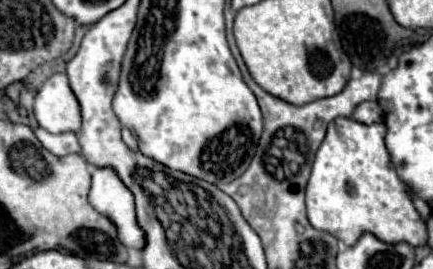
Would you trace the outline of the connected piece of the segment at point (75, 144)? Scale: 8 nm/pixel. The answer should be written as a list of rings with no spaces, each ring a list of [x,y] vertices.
[[[37,128],[35,130],[35,136],[43,144],[43,148],[47,148],[55,156],[67,156],[67,154],[73,154],[73,152],[81,152],[77,134],[73,134],[73,132],[51,134],[45,128]]]

